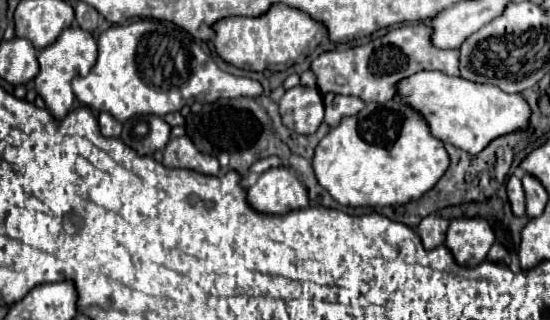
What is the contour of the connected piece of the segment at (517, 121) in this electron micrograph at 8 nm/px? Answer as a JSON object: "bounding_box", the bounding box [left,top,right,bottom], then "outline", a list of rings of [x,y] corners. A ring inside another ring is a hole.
{"bounding_box":[395,70,531,154],"outline":[[[421,70],[395,84],[401,102],[421,112],[431,134],[443,142],[463,148],[469,154],[479,154],[493,138],[511,130],[527,128],[527,114],[531,114],[521,94],[507,94],[497,86],[469,82],[459,76],[449,76],[435,70]],[[421,92],[421,94],[415,94]],[[421,102],[421,104],[419,104]]]}

